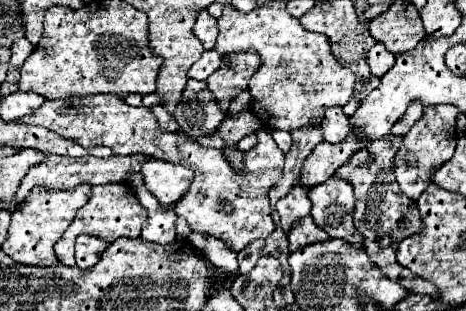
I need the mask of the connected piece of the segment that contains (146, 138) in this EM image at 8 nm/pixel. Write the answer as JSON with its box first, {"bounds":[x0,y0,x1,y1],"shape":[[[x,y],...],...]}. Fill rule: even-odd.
{"bounds":[22,94,284,252],"shape":[[[96,94],[80,100],[46,100],[38,110],[24,116],[22,122],[44,126],[52,132],[58,132],[60,136],[76,140],[84,148],[108,146],[114,150],[114,154],[120,156],[142,152],[150,158],[188,166],[194,172],[194,180],[190,184],[190,190],[174,206],[174,212],[178,216],[184,216],[194,232],[218,238],[234,252],[240,252],[250,242],[258,238],[268,238],[274,232],[268,190],[282,176],[284,154],[266,130],[256,132],[256,146],[244,152],[244,168],[236,170],[222,150],[200,146],[198,142],[182,136],[182,132],[172,134],[160,130],[150,108],[128,106],[122,98],[114,94]],[[222,206],[232,206],[232,210],[226,212],[222,210]]]}

